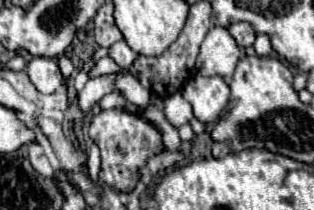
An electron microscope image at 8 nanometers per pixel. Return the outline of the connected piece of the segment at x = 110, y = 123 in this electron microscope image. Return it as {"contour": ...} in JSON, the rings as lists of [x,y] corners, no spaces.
{"contour":[[[116,108],[100,110],[92,116],[90,136],[102,152],[100,180],[120,192],[130,192],[130,188],[134,188],[138,180],[138,168],[146,164],[146,156],[150,156],[150,152],[158,152],[158,148],[164,148],[160,132],[148,120],[144,120],[138,114],[130,114]]]}

